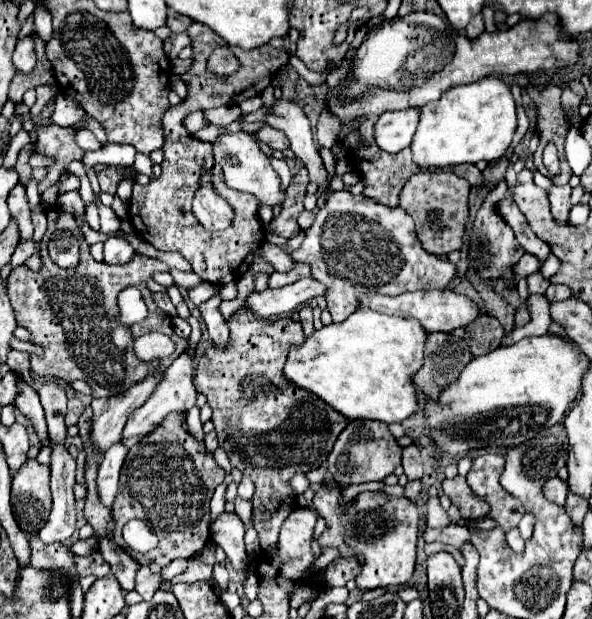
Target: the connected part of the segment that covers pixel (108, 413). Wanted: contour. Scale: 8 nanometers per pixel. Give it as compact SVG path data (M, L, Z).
M155 370L127 392L109 398L95 398L91 402L93 408L91 436L95 436L95 448L99 448L99 452L105 452L115 440L121 440L121 432L129 414L135 408L143 406L143 402L153 394L163 376L165 370Z

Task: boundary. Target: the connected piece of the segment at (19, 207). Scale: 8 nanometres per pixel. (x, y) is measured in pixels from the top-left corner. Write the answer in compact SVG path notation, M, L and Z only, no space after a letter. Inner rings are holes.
M17 184L11 192L9 192L9 210L11 216L17 220L19 224L19 232L21 232L21 240L33 238L33 224L31 224L31 210L29 210L29 202L27 202L27 194L25 194L25 186Z

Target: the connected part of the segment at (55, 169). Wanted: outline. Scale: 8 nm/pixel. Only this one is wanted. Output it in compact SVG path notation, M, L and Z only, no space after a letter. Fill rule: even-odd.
M55 124L41 126L37 132L37 152L55 158L53 164L47 166L47 176L39 182L39 194L43 194L49 186L53 186L59 178L59 172L69 166L71 160L81 160L83 150L73 142L73 128L59 128Z

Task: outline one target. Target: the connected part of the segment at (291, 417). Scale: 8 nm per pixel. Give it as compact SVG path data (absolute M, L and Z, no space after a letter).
M245 306L231 318L229 330L231 330L231 336L229 336L227 346L209 348L197 362L193 386L199 394L207 396L207 404L213 410L213 424L219 434L219 444L227 450L233 466L241 468L243 476L255 482L251 520L253 520L253 528L259 534L261 550L271 552L271 548L275 548L277 544L277 532L283 520L297 506L295 492L289 486L289 480L295 476L295 472L309 472L327 462L327 456L337 436L349 424L349 418L335 412L329 404L325 404L313 392L307 392L291 384L283 376L283 364L289 356L289 350L293 346L303 344L305 340L301 322L293 322L291 318L265 320L265 318L255 316L253 310Z

